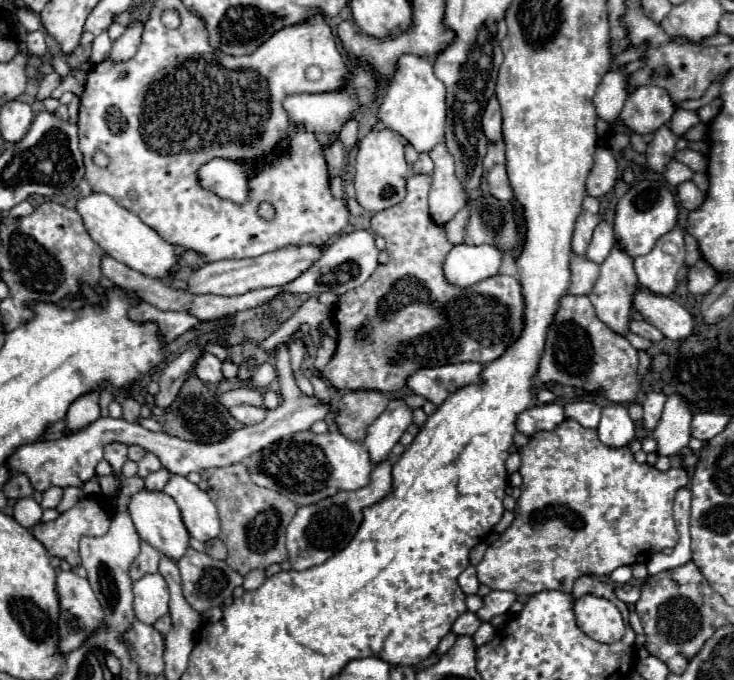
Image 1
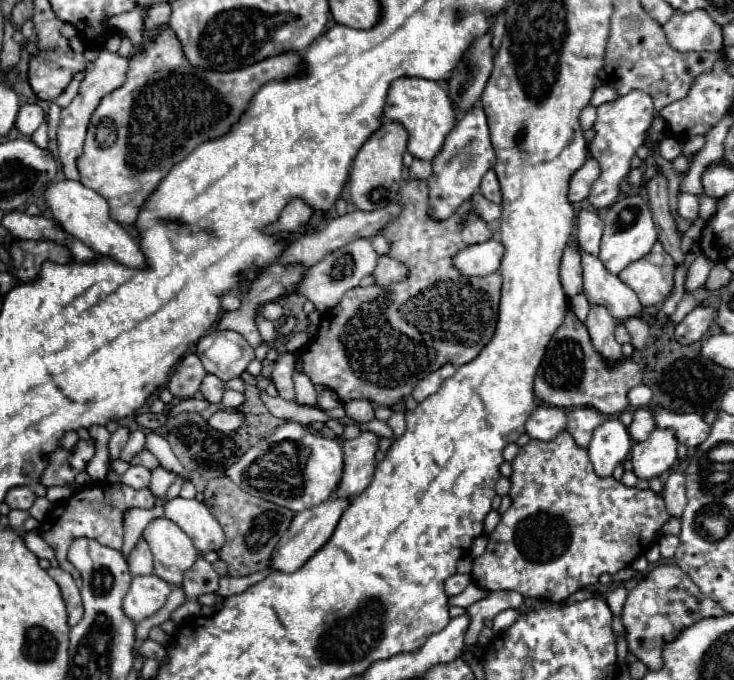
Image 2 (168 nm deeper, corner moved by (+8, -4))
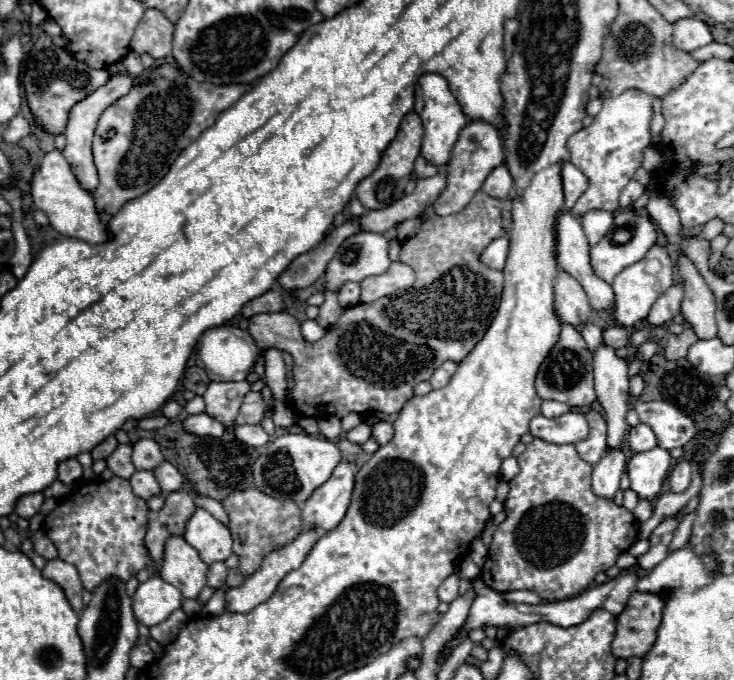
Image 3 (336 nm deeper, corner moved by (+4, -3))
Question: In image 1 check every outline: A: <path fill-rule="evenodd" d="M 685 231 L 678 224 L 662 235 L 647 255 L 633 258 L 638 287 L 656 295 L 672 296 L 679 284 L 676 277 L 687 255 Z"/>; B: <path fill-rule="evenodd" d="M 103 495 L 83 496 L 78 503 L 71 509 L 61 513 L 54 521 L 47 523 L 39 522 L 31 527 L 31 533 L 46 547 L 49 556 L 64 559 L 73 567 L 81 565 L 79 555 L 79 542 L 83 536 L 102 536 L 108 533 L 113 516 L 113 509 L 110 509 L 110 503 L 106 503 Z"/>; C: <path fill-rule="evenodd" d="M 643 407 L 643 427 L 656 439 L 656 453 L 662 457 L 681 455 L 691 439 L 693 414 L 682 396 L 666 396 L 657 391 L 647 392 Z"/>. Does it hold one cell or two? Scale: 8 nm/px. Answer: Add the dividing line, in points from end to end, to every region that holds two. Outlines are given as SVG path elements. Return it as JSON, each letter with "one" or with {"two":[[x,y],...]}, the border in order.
{"A":"one","B":"one","C":{"two":[[667,396],[661,416],[651,432]]}}

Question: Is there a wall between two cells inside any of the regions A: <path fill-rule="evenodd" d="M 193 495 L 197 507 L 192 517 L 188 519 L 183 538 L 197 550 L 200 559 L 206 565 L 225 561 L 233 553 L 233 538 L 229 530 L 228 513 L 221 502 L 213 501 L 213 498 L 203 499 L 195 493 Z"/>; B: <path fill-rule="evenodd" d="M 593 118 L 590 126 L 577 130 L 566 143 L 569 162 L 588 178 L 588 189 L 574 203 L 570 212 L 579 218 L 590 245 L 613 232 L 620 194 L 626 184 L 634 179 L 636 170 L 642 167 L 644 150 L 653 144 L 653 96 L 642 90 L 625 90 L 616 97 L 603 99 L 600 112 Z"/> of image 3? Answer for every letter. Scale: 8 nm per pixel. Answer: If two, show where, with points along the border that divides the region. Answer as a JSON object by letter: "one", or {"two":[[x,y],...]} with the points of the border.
{"A":{"two":[[197,507],[203,507],[228,527]]},"B":{"two":[[614,213],[605,209],[590,209],[578,217]]}}

